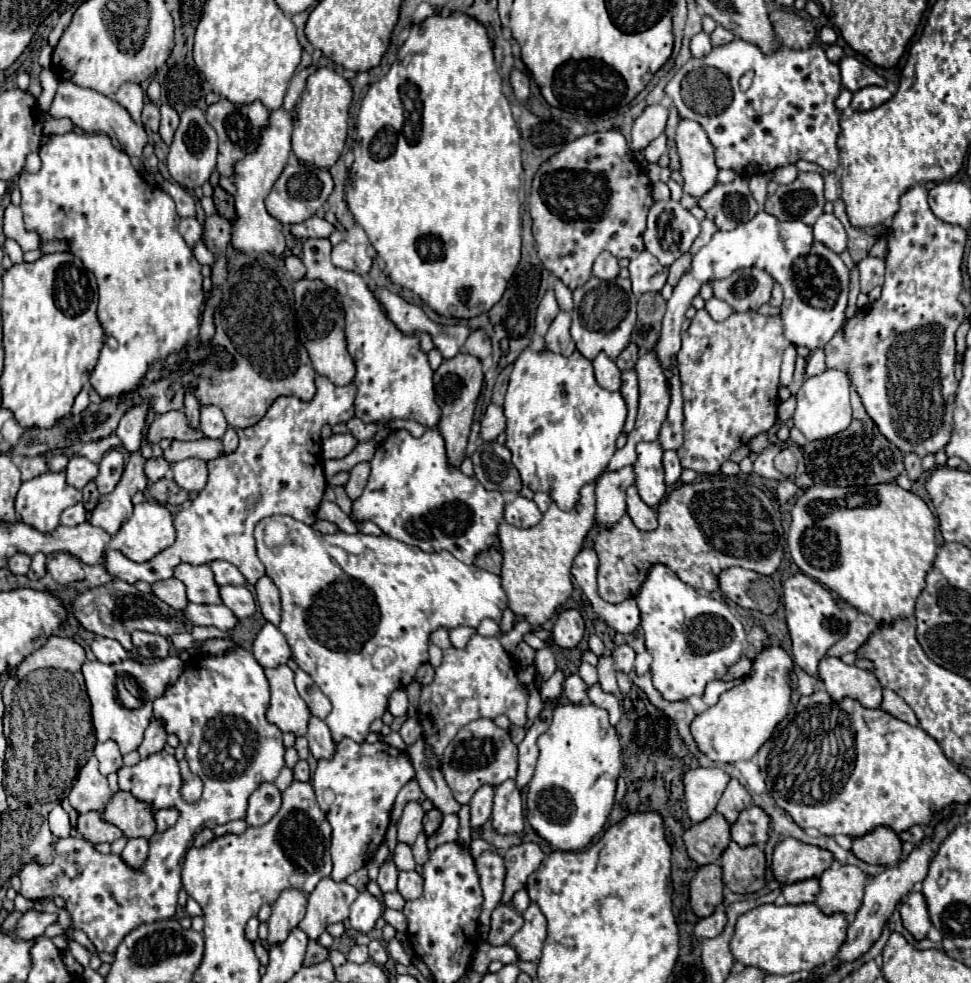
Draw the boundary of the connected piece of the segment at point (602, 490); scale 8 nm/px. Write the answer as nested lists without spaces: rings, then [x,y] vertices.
[[[631,465],[617,471],[605,471],[595,483],[597,523],[599,527],[613,527],[625,515],[625,489],[635,483]]]

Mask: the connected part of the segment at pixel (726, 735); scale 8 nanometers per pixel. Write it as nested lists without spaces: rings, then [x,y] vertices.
[[[763,647],[753,659],[751,671],[745,675],[743,683],[725,691],[719,703],[709,707],[705,713],[697,715],[691,723],[691,733],[699,749],[713,761],[735,763],[741,759],[751,759],[759,747],[771,737],[777,723],[791,709],[793,689],[789,685],[789,673],[793,671],[793,659],[781,647]]]

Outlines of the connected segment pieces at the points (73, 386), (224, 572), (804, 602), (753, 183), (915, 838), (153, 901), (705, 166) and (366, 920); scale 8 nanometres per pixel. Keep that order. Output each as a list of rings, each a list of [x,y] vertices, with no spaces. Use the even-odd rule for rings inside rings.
[[[49,253],[35,263],[13,265],[3,273],[1,307],[5,347],[5,369],[1,375],[3,407],[13,411],[19,425],[47,429],[71,413],[77,393],[89,383],[99,351],[107,343],[107,335],[97,319],[95,275],[71,253]]]
[[[211,561],[209,567],[215,575],[217,585],[245,585],[247,583],[247,579],[241,575],[241,571],[235,565],[231,565],[229,561]]]
[[[795,573],[783,581],[783,605],[793,641],[795,665],[807,671],[809,675],[817,675],[819,661],[825,657],[827,649],[845,637],[847,617],[837,605],[835,597],[829,593],[829,589],[825,589],[819,581],[813,581],[803,573]]]
[[[755,173],[755,175],[749,177],[749,189],[751,189],[755,201],[759,203],[759,207],[763,207],[763,203],[765,203],[765,197],[767,197],[767,191],[765,189],[767,189],[769,179],[771,177],[767,173]]]
[[[913,825],[911,829],[899,833],[899,837],[901,837],[903,841],[909,841],[909,843],[913,843],[913,845],[917,845],[917,843],[923,839],[923,835],[925,835],[925,829],[923,829],[921,825]]]
[[[235,649],[225,655],[207,655],[207,657],[199,657],[199,661],[185,663],[185,669],[179,675],[179,679],[171,687],[167,687],[161,697],[153,701],[153,719],[163,719],[165,731],[175,733],[181,745],[185,745],[185,751],[187,751],[185,757],[187,757],[189,769],[193,775],[197,775],[203,781],[201,799],[197,803],[187,803],[181,798],[180,789],[183,787],[183,777],[179,773],[179,765],[175,757],[165,751],[139,761],[133,767],[121,767],[119,769],[120,790],[130,792],[137,799],[147,802],[148,798],[161,798],[161,803],[157,801],[158,808],[175,807],[180,812],[179,819],[173,827],[169,827],[163,833],[159,831],[153,833],[149,841],[149,855],[143,867],[135,871],[133,867],[125,865],[119,855],[113,855],[113,853],[103,855],[95,851],[93,845],[87,843],[85,839],[67,837],[67,839],[57,841],[53,863],[45,867],[37,863],[29,863],[21,869],[19,877],[23,885],[19,893],[31,901],[53,899],[55,895],[63,897],[65,911],[69,913],[73,921],[73,929],[81,929],[99,951],[115,951],[119,941],[127,933],[131,933],[131,929],[143,923],[171,919],[175,915],[177,893],[181,889],[181,863],[193,841],[193,835],[199,833],[203,827],[213,829],[227,821],[243,819],[249,795],[261,783],[273,781],[279,775],[279,769],[285,765],[283,761],[285,747],[283,747],[281,731],[267,721],[265,717],[267,707],[269,707],[269,681],[265,677],[263,667],[257,663],[251,651]]]
[[[683,119],[677,127],[679,171],[683,177],[683,191],[691,197],[703,197],[717,183],[717,165],[711,143],[697,121]]]
[[[361,891],[357,901],[351,905],[349,921],[351,921],[353,929],[357,929],[361,933],[369,933],[381,915],[383,915],[381,901],[375,895],[371,895],[369,891]]]

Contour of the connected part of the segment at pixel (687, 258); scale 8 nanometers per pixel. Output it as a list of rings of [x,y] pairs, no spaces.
[[[683,253],[683,257],[679,257],[679,259],[669,267],[669,279],[667,279],[667,283],[669,283],[671,287],[675,287],[675,285],[679,283],[679,279],[691,269],[691,259],[693,259],[691,253]]]

